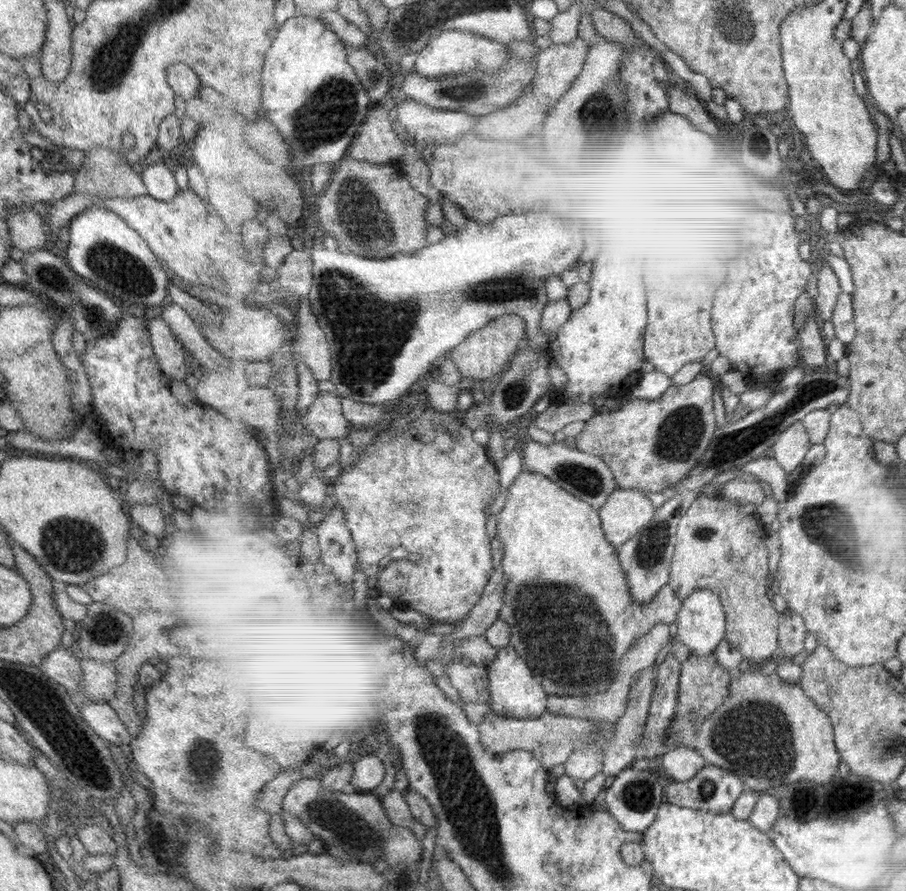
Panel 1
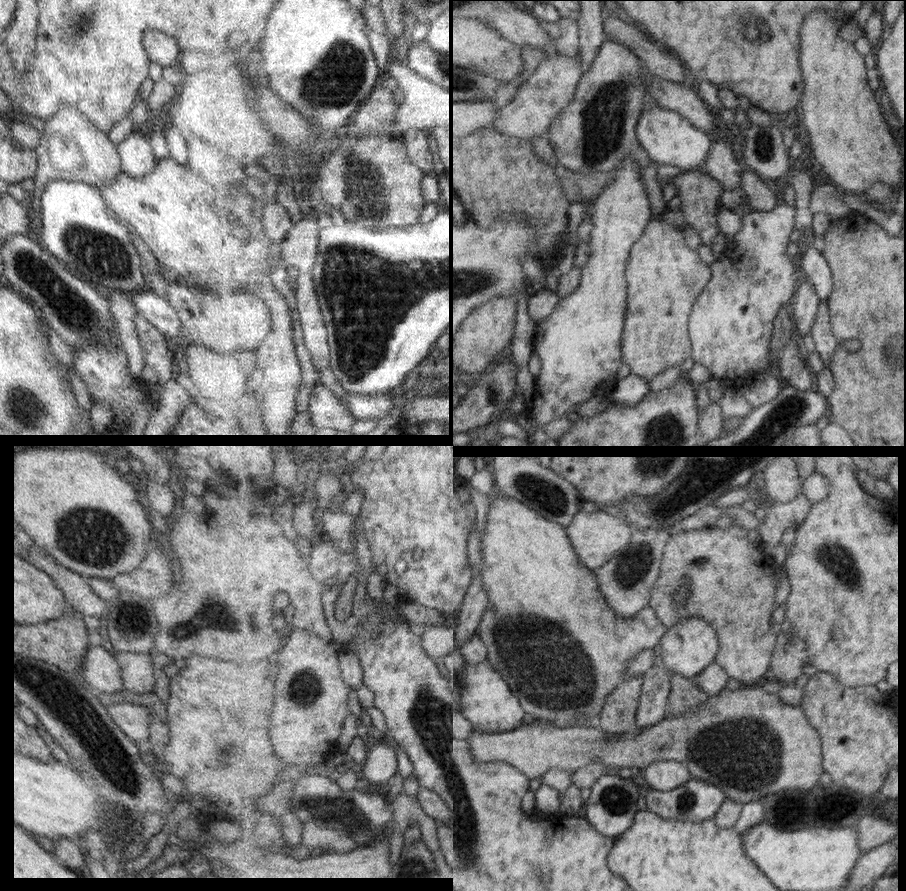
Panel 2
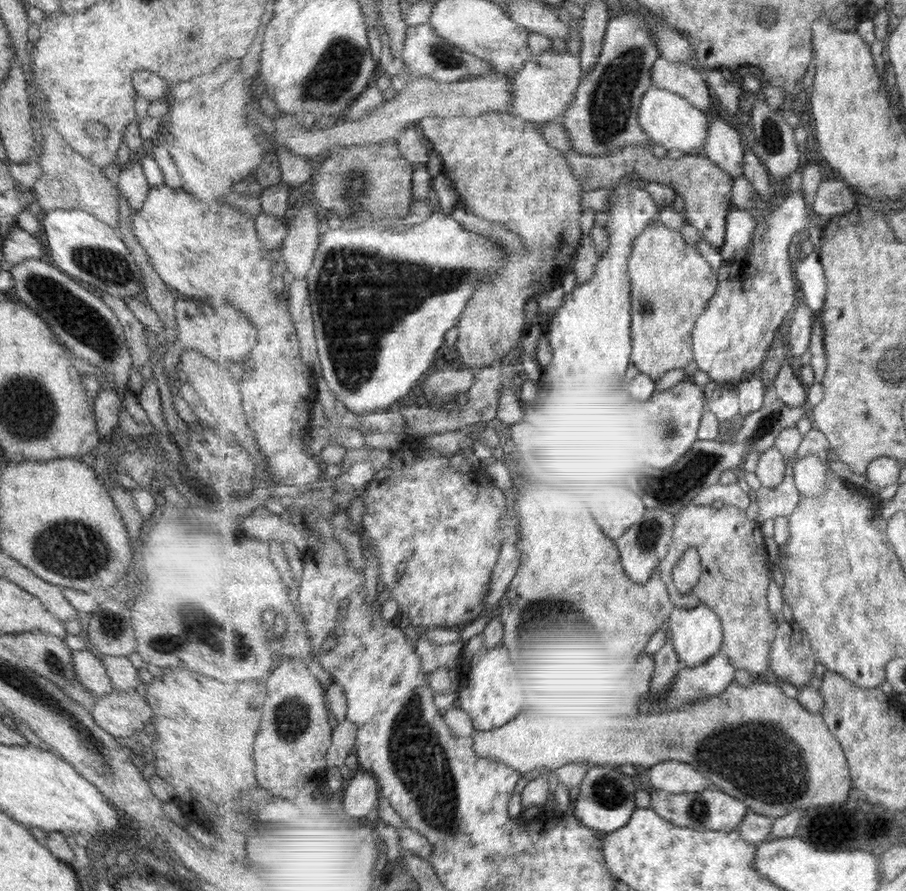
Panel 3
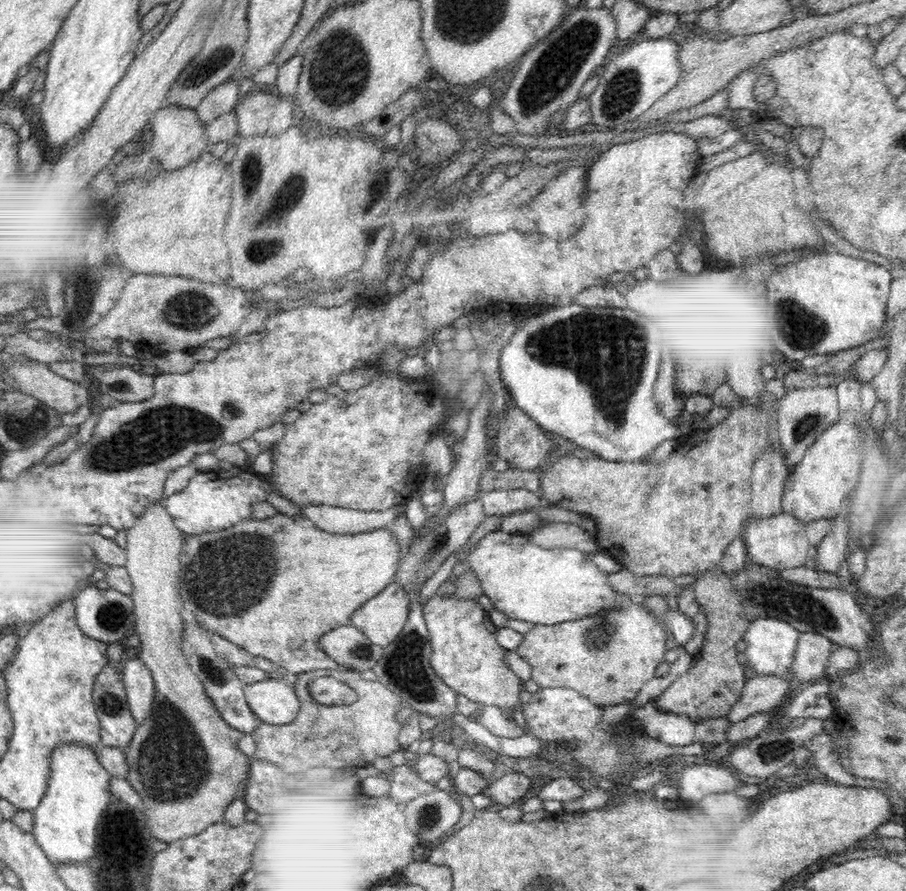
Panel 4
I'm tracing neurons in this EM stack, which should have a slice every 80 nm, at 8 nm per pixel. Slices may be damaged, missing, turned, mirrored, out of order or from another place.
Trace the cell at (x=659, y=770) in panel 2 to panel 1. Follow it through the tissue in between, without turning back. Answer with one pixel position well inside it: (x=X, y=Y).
(x=683, y=764)

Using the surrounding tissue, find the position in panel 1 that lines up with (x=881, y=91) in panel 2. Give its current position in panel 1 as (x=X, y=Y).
(x=870, y=94)

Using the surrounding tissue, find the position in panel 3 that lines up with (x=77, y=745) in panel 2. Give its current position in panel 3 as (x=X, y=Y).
(x=60, y=738)

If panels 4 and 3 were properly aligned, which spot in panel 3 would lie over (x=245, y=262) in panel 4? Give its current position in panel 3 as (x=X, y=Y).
(x=253, y=663)

